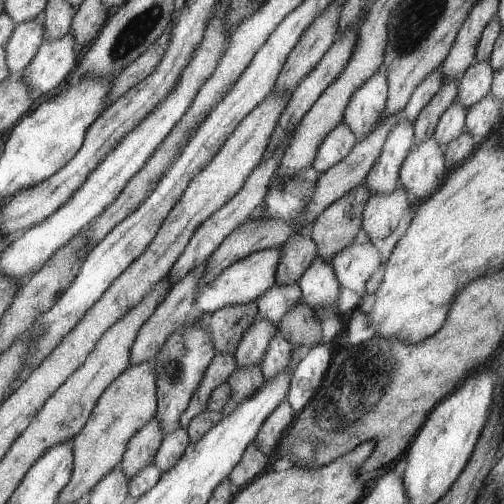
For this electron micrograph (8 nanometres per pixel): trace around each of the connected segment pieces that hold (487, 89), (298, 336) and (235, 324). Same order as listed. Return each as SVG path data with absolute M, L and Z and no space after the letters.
M476 60L476 63L459 80L460 91L456 102L465 106L465 110L473 108L487 94L491 94L494 78L495 74L491 63L487 60L485 62Z
M303 301L303 304L291 308L283 316L278 332L281 332L283 337L296 347L301 346L301 348L306 347L311 350L322 343L323 322L319 320L316 312Z
M237 304L237 306L228 306L221 310L215 311L209 316L209 332L213 333L213 342L219 354L235 354L239 348L239 340L243 334L253 326L259 316L258 304Z

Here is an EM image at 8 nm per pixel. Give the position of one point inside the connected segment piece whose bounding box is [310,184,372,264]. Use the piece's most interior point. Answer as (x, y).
(337, 228)

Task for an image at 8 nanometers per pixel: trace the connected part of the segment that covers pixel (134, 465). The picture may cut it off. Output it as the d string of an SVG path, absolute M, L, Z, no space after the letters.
M155 417L131 439L120 464L128 480L137 476L142 468L156 464L157 453L164 442L164 436L164 428L161 428L161 422Z

